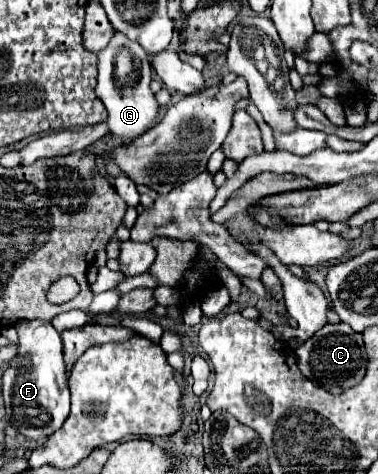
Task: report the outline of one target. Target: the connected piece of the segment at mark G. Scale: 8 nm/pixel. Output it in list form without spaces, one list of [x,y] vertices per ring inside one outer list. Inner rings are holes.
[[[115,32],[109,46],[99,52],[99,80],[97,80],[97,86],[95,86],[95,94],[99,96],[99,100],[107,108],[109,134],[113,138],[121,140],[123,146],[129,146],[135,138],[145,134],[147,128],[155,126],[155,122],[157,122],[159,102],[155,100],[155,94],[149,88],[149,82],[151,82],[151,64],[147,62],[145,50],[137,42],[131,42],[123,34]],[[119,52],[129,52],[129,56],[133,60],[133,74],[129,74],[131,76],[129,82],[121,82],[121,84],[117,82],[117,76],[115,76],[115,64],[117,64]]]

